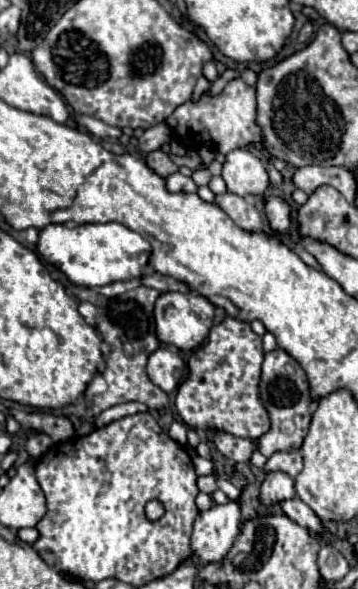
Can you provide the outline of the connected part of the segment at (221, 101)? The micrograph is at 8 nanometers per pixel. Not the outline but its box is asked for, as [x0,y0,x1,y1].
[167,77,261,155]

